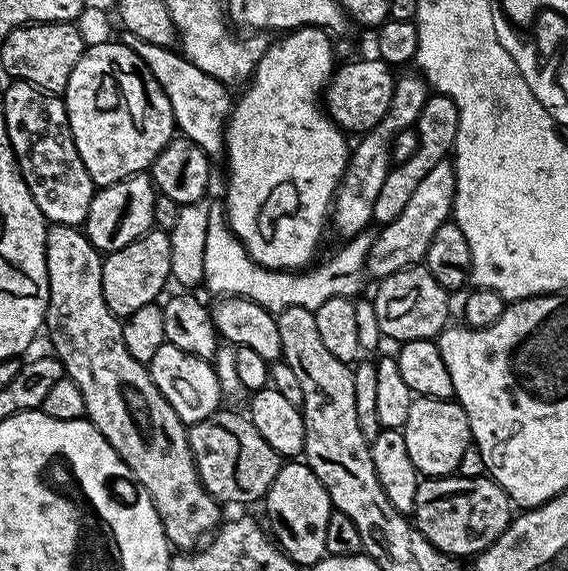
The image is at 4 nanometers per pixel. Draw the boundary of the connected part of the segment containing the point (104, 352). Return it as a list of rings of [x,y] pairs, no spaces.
[[[50,224],[47,227],[48,306],[44,328],[47,333],[50,331],[53,355],[64,366],[66,376],[80,386],[80,394],[84,394],[86,416],[90,423],[98,427],[100,434],[104,434],[116,454],[120,454],[122,461],[129,466],[130,475],[152,498],[167,540],[175,549],[194,550],[219,527],[223,509],[200,482],[187,425],[182,423],[176,410],[172,410],[164,394],[160,394],[152,382],[149,367],[132,358],[132,354],[128,354],[128,346],[124,346],[122,320],[114,316],[112,310],[108,310],[108,302],[104,302],[103,259],[103,253],[92,246],[81,227],[72,224]]]

